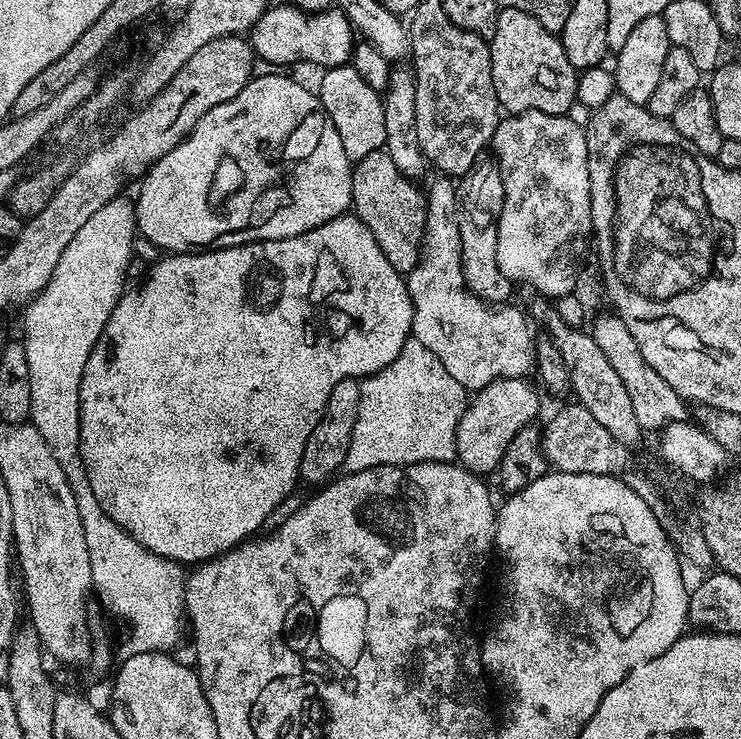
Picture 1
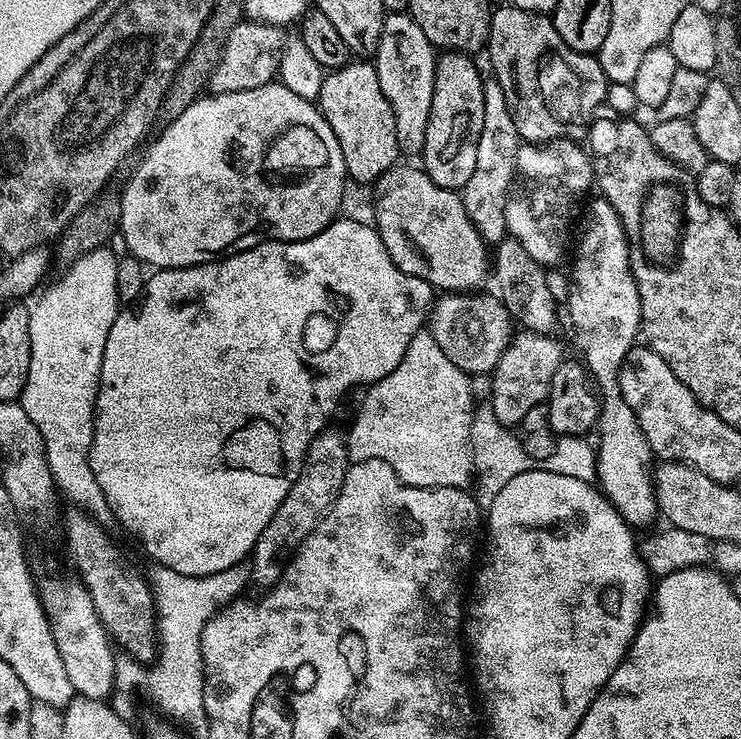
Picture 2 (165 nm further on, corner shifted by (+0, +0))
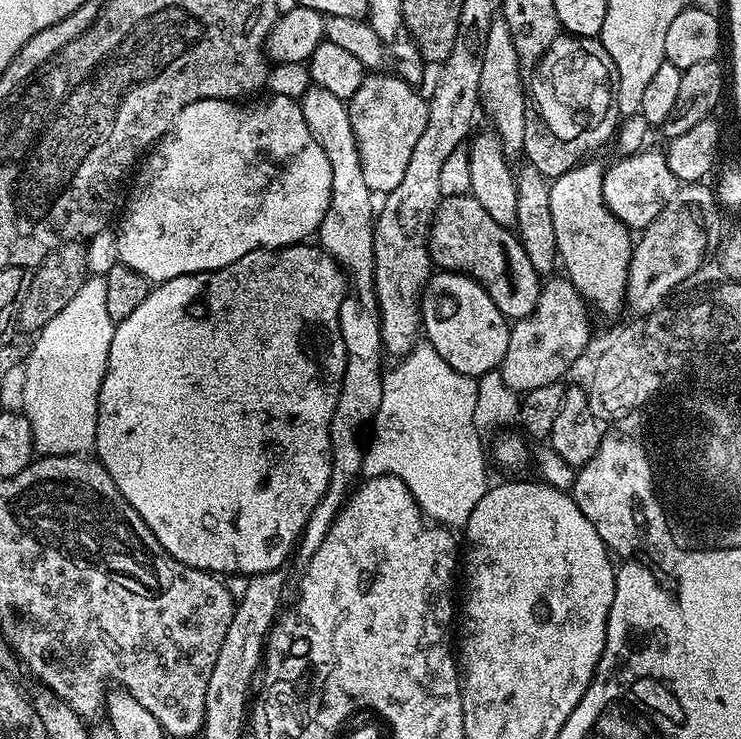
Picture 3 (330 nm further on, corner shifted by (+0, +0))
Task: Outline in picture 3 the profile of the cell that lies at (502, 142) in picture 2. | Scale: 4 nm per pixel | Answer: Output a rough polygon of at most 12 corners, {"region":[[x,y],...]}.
{"region":[[504,19],[482,53],[480,99],[505,153],[523,153],[524,78]]}

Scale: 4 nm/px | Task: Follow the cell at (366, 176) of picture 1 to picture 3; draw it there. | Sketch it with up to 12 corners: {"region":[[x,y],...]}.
{"region":[[472,195],[428,229],[437,269],[479,281],[515,322],[542,283],[519,237]]}

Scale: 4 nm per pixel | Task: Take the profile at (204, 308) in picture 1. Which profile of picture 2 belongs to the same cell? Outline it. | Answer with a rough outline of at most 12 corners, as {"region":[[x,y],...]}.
{"region":[[337,218],[161,268],[90,470],[187,576],[245,563],[434,289]]}

